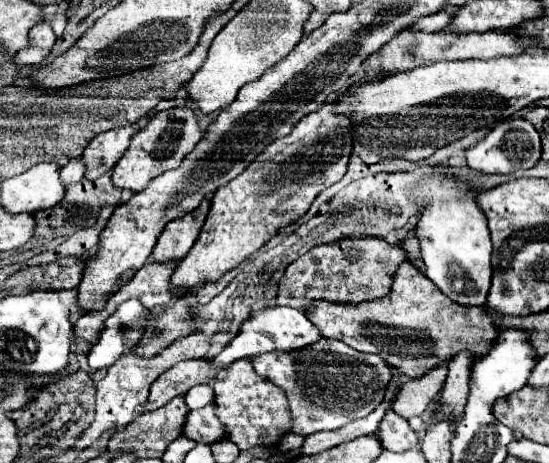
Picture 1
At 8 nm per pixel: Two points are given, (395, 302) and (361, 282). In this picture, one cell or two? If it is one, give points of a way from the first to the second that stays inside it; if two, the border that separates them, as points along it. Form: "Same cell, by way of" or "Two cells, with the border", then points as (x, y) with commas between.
Two cells, with the border (306, 313), (307, 310), (312, 309), (312, 303), (316, 301), (351, 305), (384, 298), (391, 291), (398, 267), (402, 263), (410, 261)

